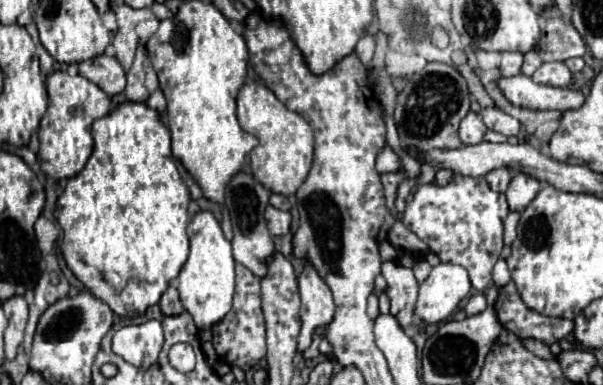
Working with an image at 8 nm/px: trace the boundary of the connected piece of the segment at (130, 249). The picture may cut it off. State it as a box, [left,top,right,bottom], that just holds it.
[56,101,190,317]

